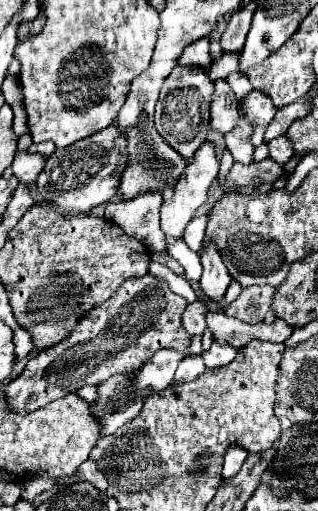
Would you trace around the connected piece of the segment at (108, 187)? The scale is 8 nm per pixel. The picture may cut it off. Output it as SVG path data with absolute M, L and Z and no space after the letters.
M116 123L112 127L82 139L66 149L56 149L40 173L36 181L36 193L58 205L64 213L90 213L98 205L110 203L120 187L120 175L128 165L128 147L126 135L118 129Z

